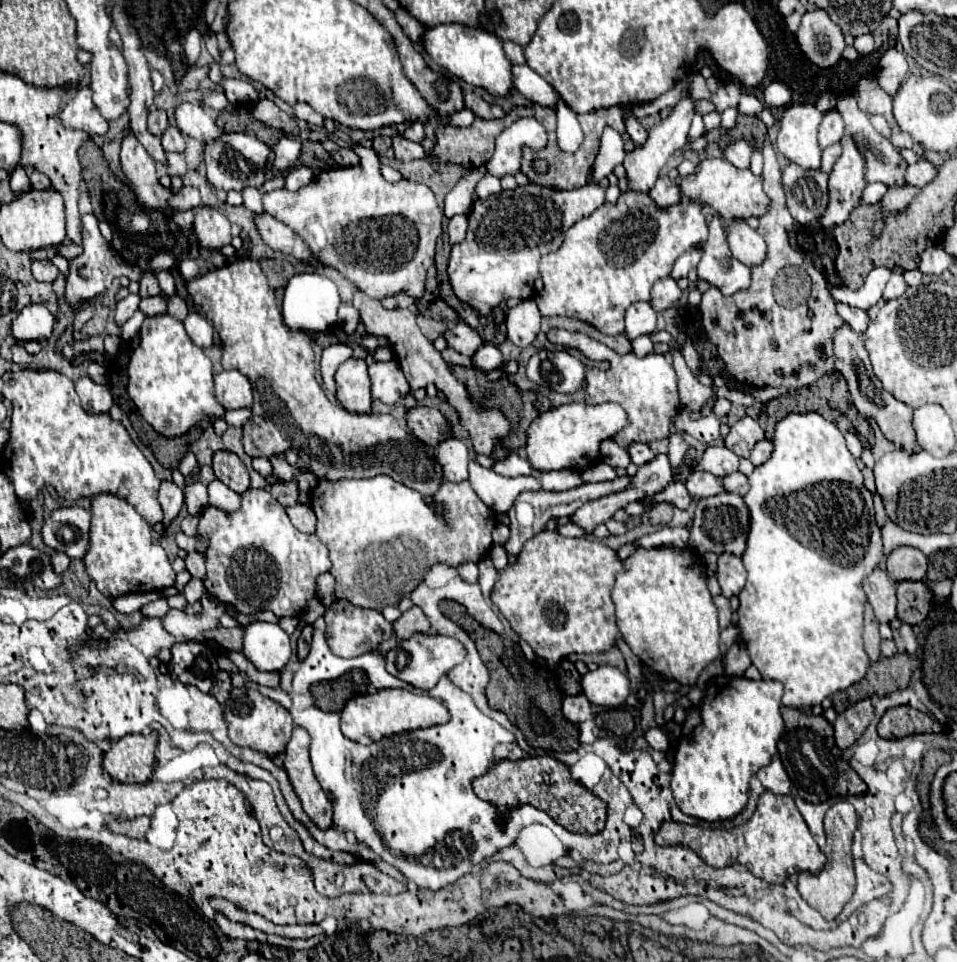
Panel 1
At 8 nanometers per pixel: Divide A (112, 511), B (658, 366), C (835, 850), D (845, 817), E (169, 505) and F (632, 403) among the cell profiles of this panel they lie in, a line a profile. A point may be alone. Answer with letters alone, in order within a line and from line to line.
A
B F
C D
E

